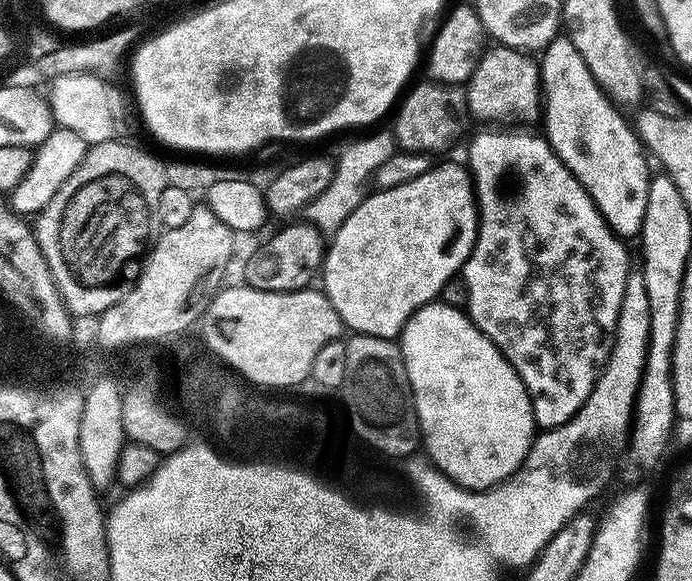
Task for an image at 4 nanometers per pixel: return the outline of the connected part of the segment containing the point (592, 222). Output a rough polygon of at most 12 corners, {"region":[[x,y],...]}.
{"region":[[484,130],[466,315],[537,429],[590,398],[630,271],[543,135]]}

